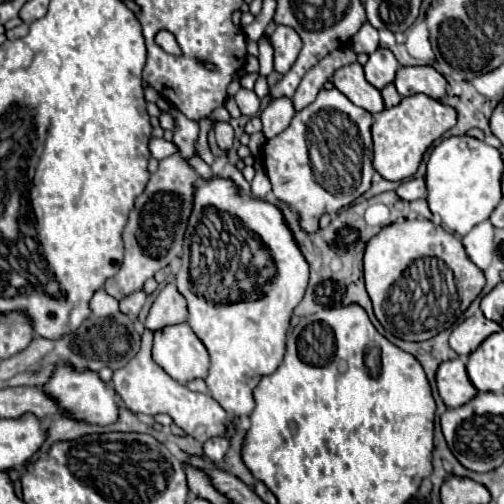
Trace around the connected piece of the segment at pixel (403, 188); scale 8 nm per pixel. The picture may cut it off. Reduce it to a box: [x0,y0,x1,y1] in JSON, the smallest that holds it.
[397,178,427,200]

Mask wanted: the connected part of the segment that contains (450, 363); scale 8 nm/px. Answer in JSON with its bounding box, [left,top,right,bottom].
[437,358,477,408]

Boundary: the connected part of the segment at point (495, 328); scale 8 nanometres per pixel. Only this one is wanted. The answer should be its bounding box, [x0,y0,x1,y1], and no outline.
[449,314,501,356]

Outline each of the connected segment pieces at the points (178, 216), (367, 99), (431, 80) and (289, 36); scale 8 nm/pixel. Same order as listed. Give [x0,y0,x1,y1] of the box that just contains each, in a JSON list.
[[103,108,199,300],[333,62,385,114],[395,66,447,100],[271,24,303,74]]

